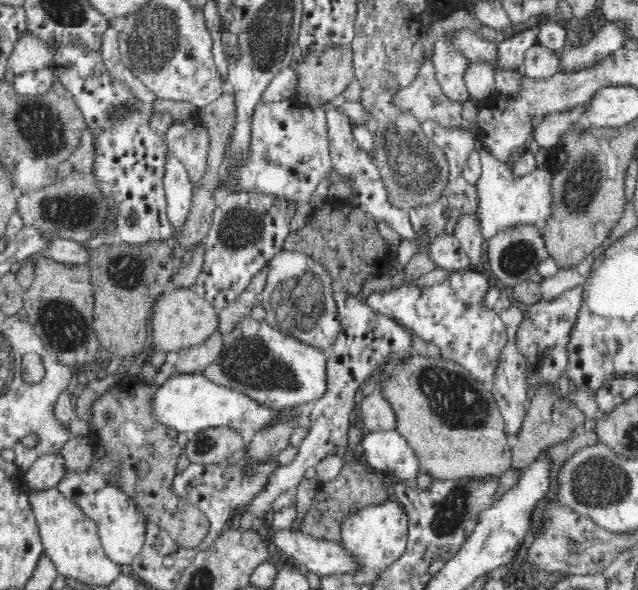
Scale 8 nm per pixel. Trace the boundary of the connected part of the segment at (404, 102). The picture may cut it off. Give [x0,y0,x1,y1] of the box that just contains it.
[391,59,467,132]

